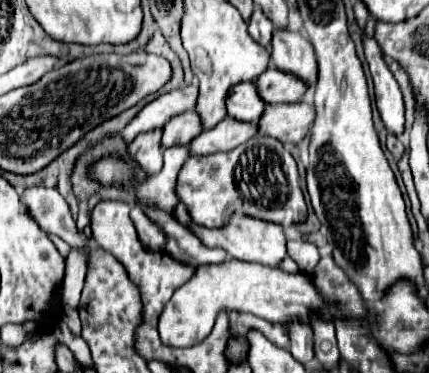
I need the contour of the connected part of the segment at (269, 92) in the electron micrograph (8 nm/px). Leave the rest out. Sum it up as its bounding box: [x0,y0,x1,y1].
[255,69,307,103]

